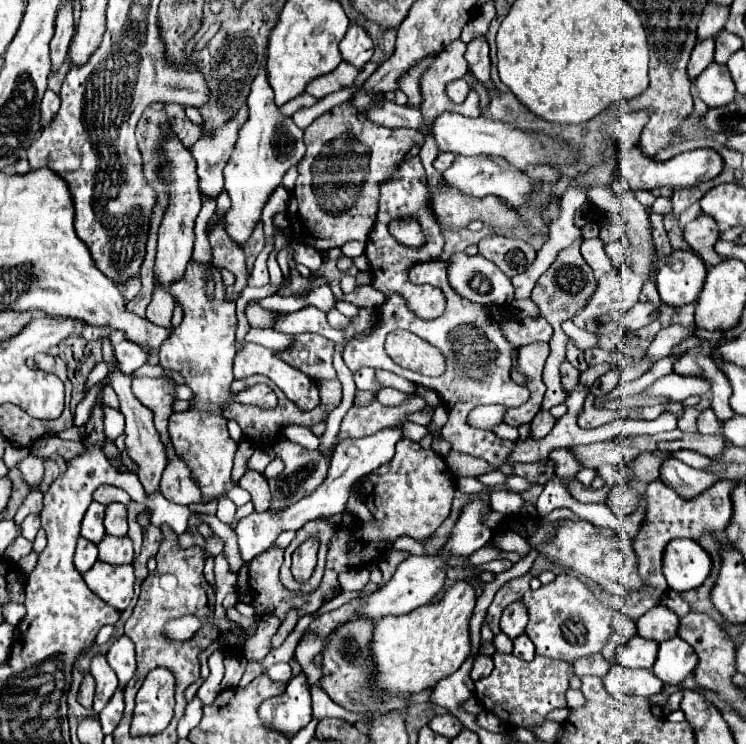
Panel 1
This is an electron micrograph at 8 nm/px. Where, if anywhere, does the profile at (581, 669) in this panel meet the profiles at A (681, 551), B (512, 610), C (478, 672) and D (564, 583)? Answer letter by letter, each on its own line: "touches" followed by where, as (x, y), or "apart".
A: apart
B: apart
C: apart
D: touches (586, 657)

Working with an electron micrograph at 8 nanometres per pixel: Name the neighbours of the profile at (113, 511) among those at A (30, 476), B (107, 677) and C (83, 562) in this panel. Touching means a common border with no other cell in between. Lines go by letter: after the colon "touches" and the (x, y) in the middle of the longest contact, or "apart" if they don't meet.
A: apart
B: apart
C: apart

